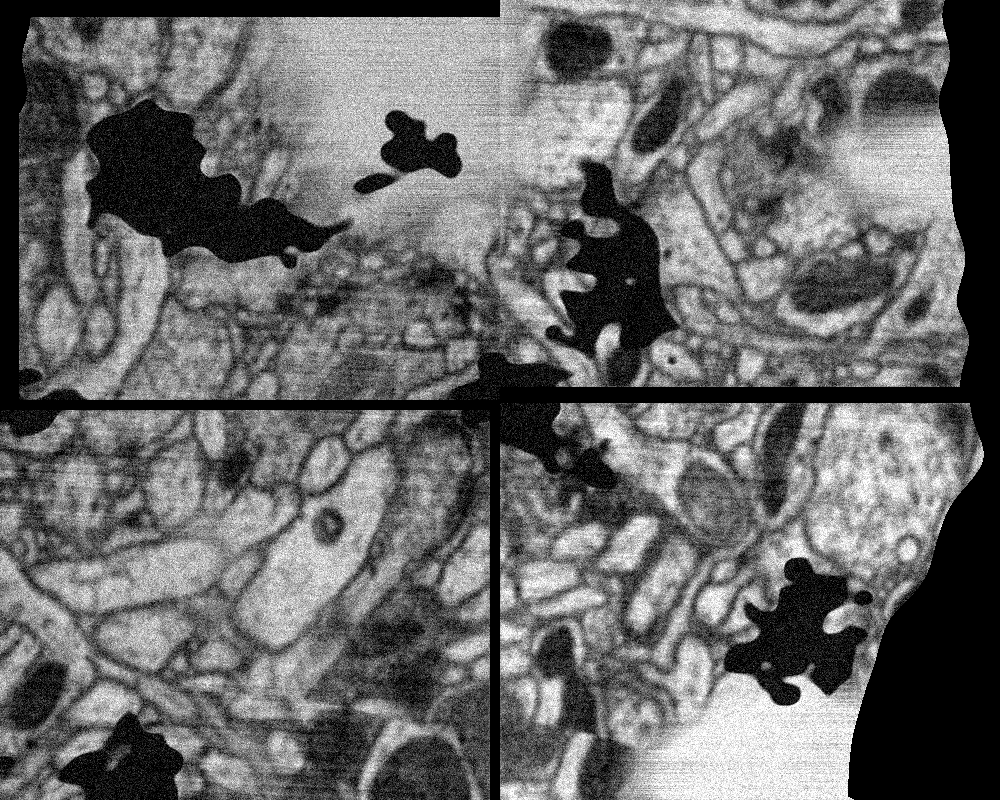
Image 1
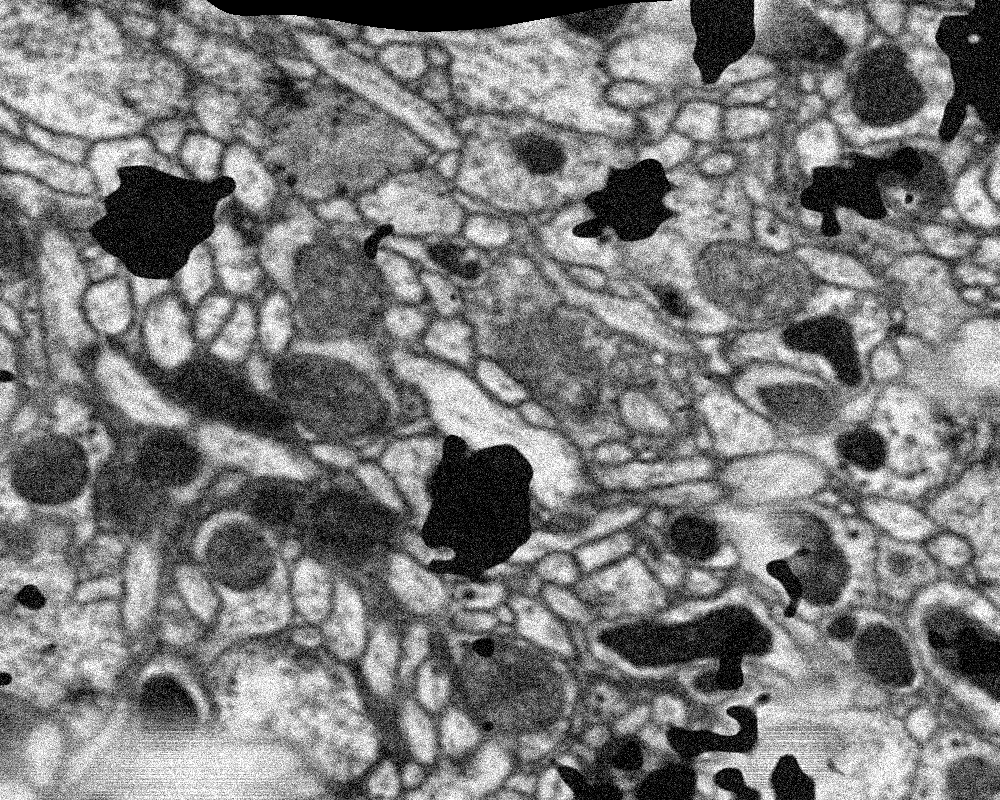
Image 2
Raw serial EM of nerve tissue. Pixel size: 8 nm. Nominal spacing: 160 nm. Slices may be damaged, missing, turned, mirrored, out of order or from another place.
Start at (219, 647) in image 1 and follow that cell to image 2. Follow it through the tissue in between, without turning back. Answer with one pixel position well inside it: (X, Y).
(276, 328)

